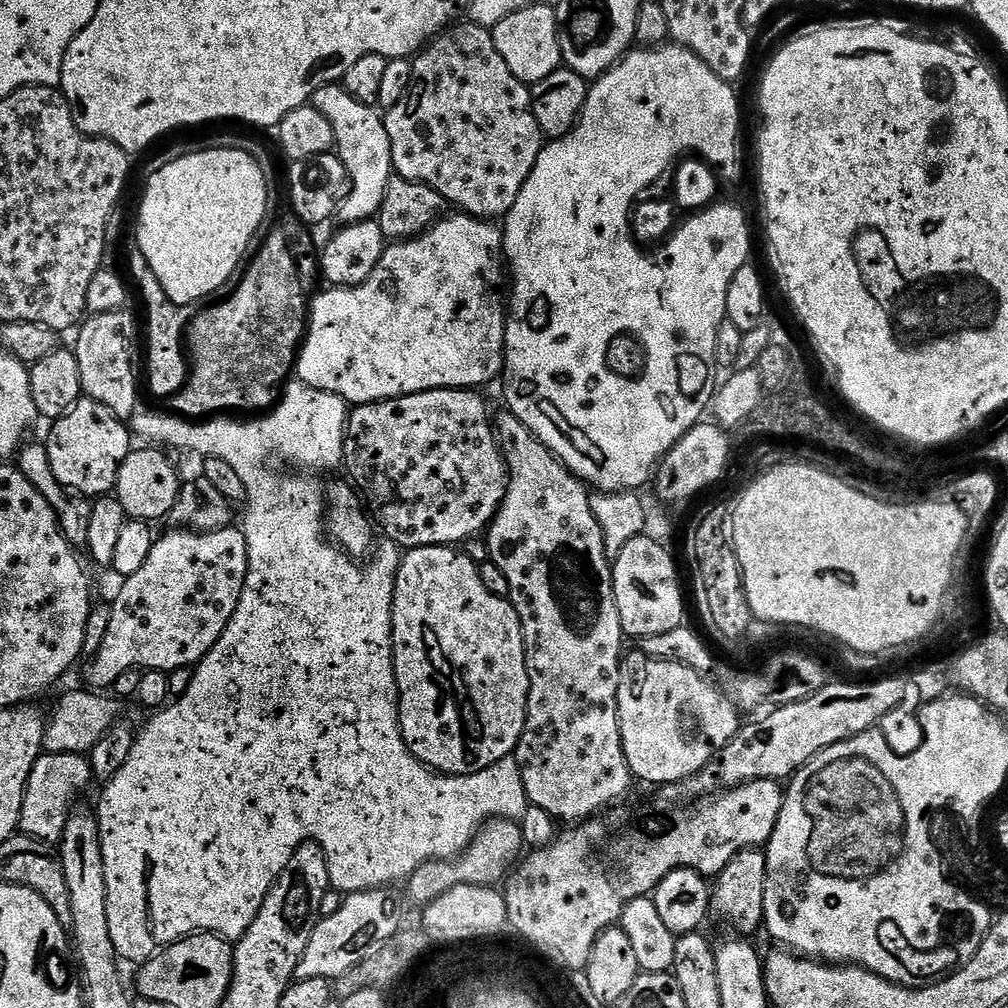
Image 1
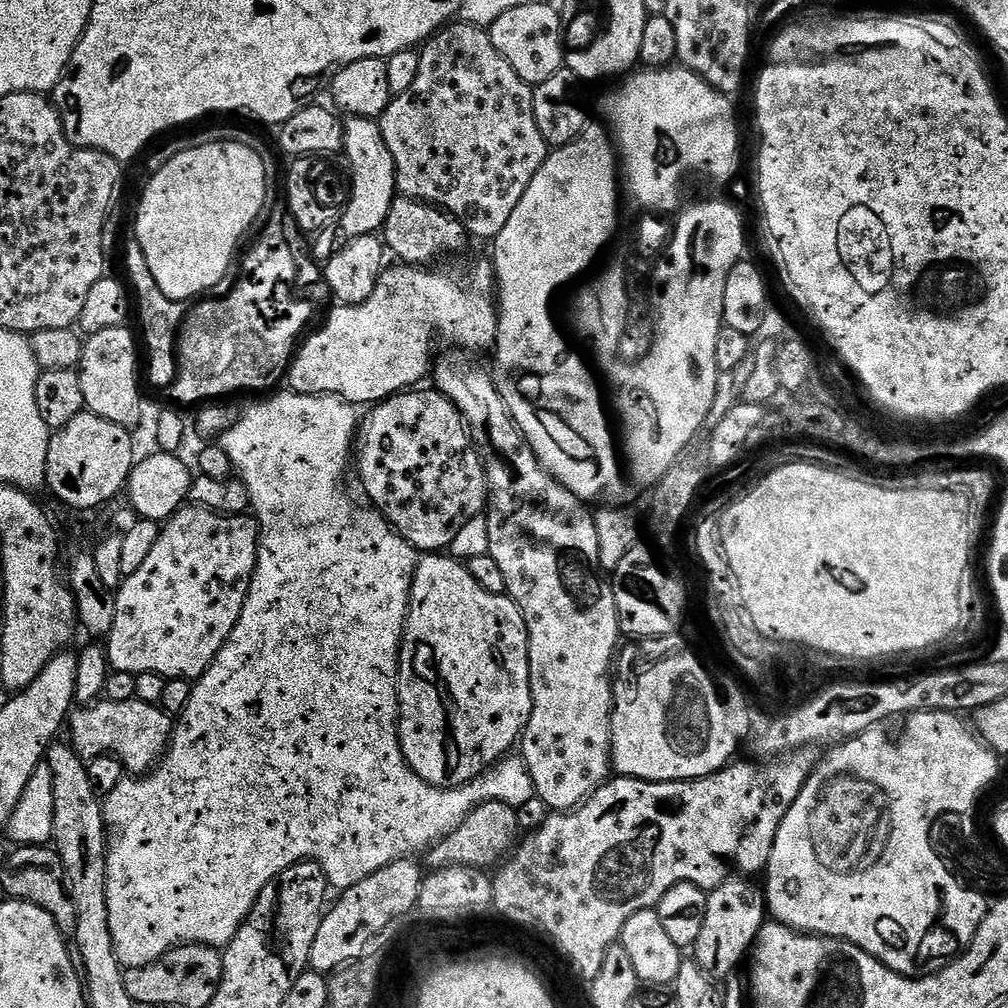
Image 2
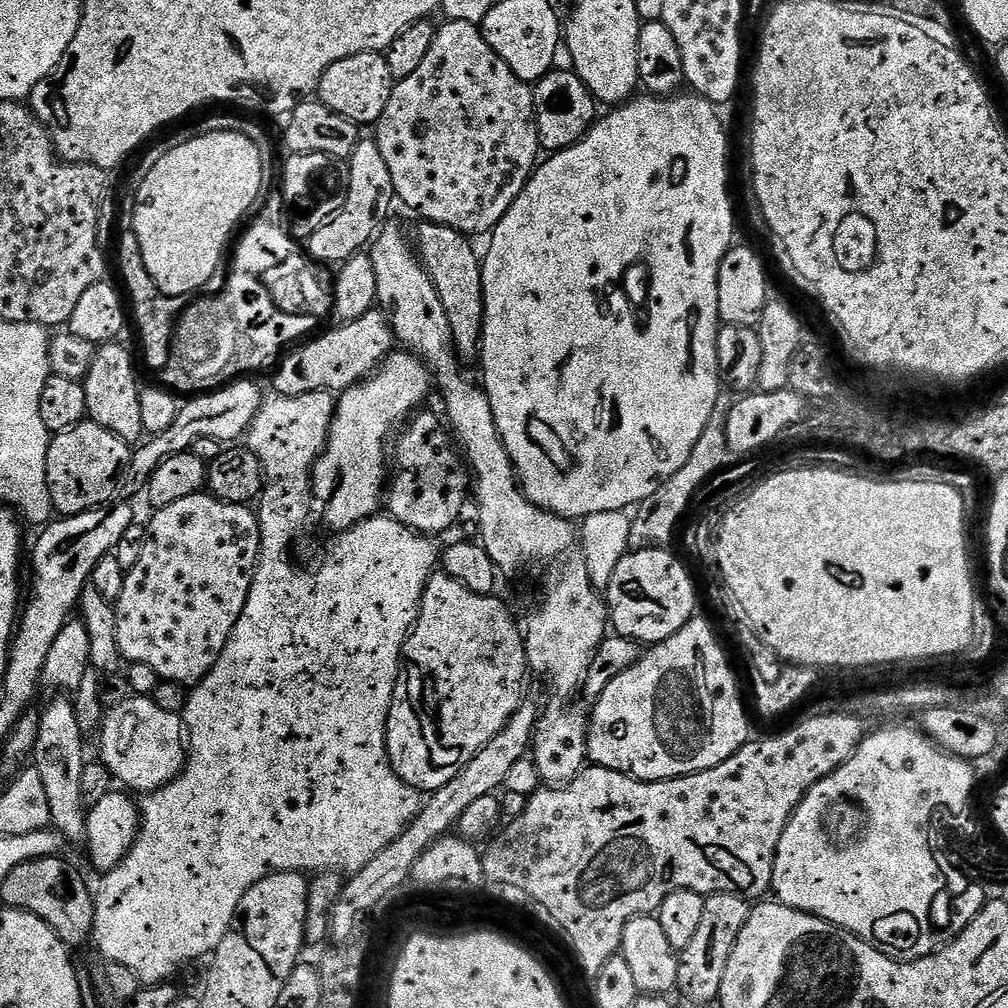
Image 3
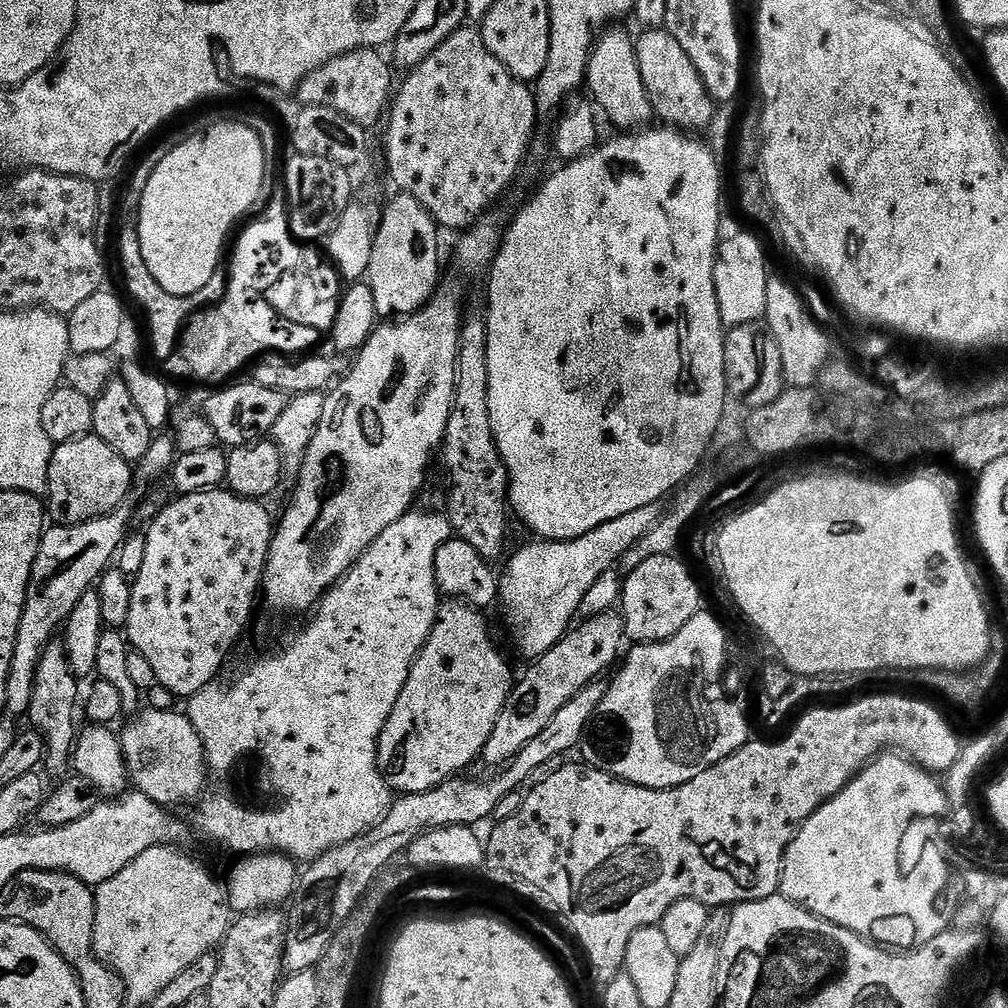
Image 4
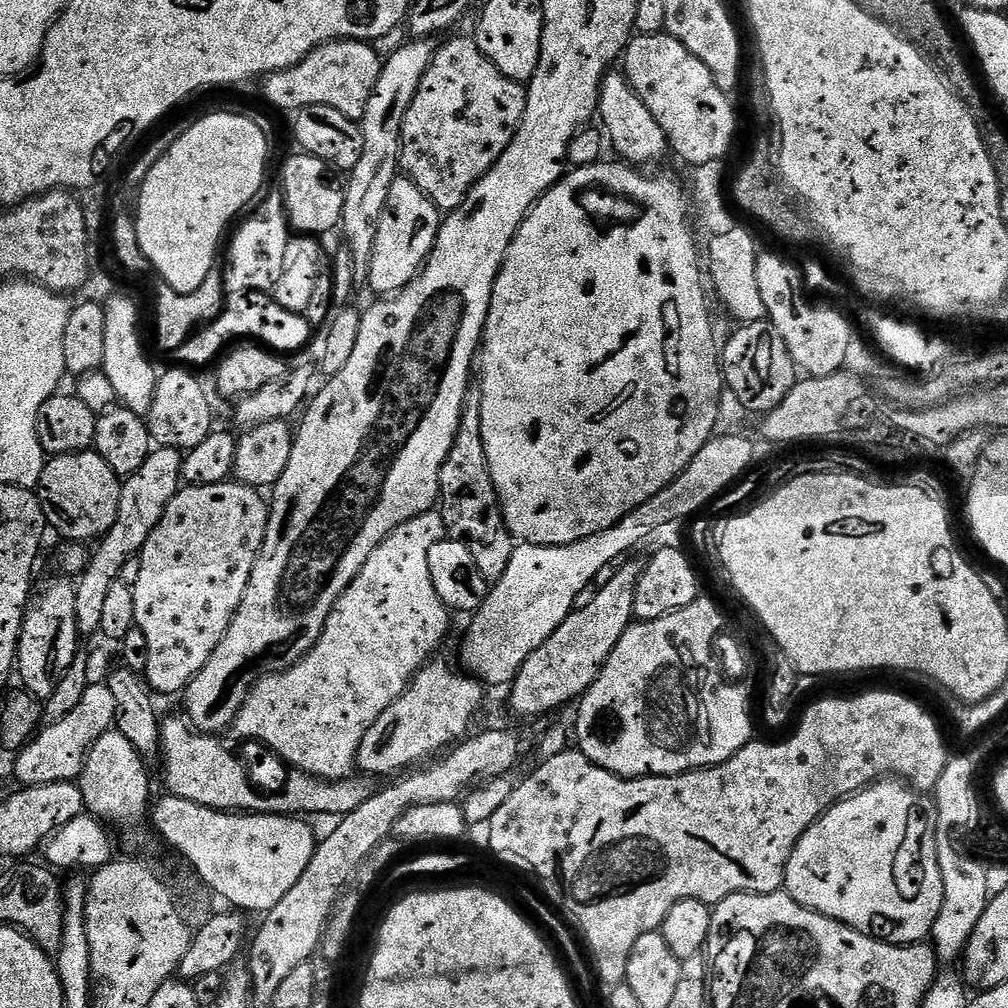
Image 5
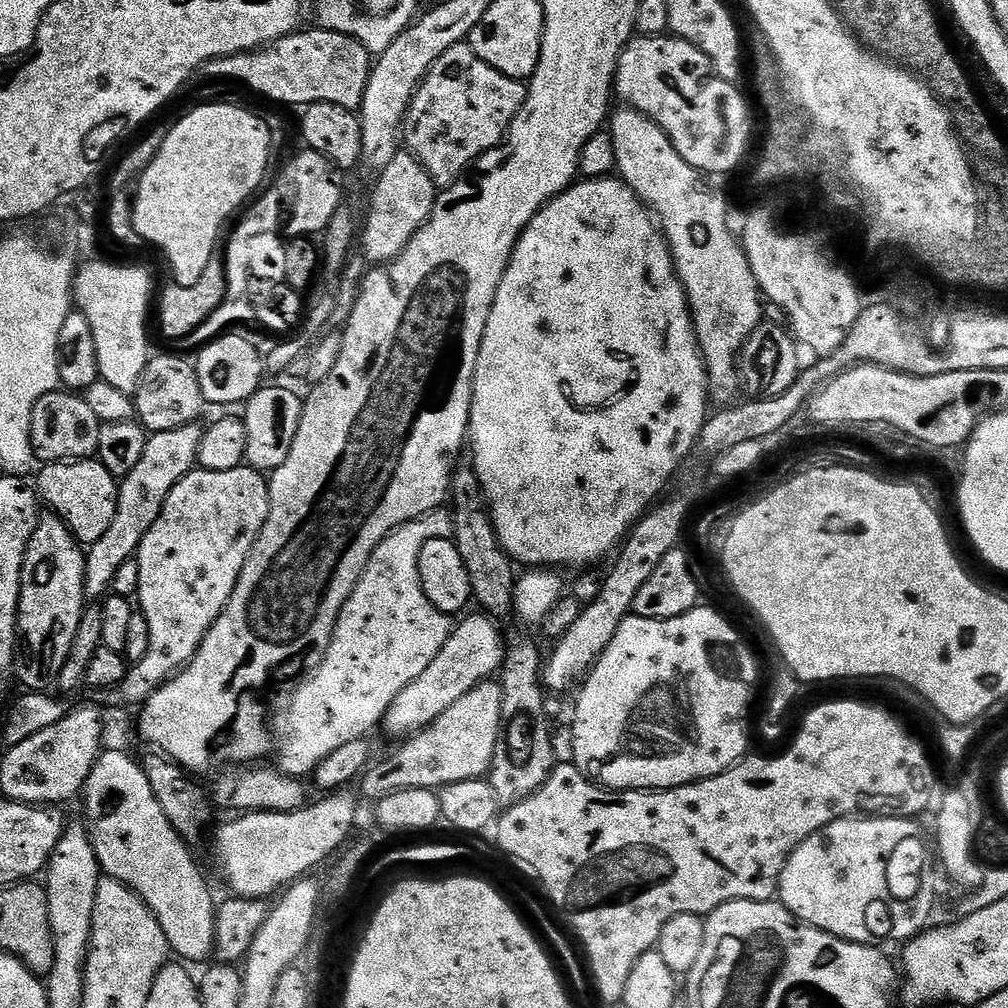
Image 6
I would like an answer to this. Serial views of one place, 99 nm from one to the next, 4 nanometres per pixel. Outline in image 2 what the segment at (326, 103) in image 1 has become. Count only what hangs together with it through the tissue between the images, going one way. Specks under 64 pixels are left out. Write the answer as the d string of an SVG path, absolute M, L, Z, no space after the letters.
M361 116L345 119L342 152L348 155L346 164L350 169L348 203L344 205L344 211L334 226L323 229L315 237L316 245L313 248L311 245L311 255L320 262L327 262L336 249L349 240L379 233L386 222L386 214L390 212L390 202L394 202L398 195L394 158L390 158L390 146L386 146L386 138L382 138L382 130L376 120L367 120Z

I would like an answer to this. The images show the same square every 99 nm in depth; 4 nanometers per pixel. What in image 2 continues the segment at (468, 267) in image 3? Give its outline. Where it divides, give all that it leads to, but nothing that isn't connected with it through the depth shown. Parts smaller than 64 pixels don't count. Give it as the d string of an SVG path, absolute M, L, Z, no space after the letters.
M397 195L394 202L390 202L390 212L386 214L386 222L382 229L382 239L385 249L389 253L392 252L397 257L399 263L410 264L413 266L428 266L439 256L448 256L451 252L460 252L470 243L470 237L464 231L462 222L458 222L458 218L454 218L445 208L438 208L435 204L427 204L424 200L415 200L409 196Z

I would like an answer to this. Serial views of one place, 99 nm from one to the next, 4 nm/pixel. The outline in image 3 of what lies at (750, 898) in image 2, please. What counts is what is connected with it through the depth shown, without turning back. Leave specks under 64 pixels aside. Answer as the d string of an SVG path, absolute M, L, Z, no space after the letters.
M715 892L704 897L702 919L690 946L679 949L680 965L676 988L692 1004L715 1005L722 990L722 977L726 974L726 965L730 963L730 954L734 954L734 942L746 926L750 904L736 892Z

